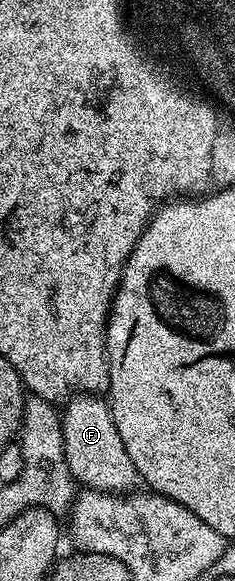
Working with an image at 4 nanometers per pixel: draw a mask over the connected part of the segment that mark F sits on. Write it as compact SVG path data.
M75 394L67 400L64 408L61 418L65 461L75 482L102 492L131 492L140 478L116 429L109 404L93 394Z

